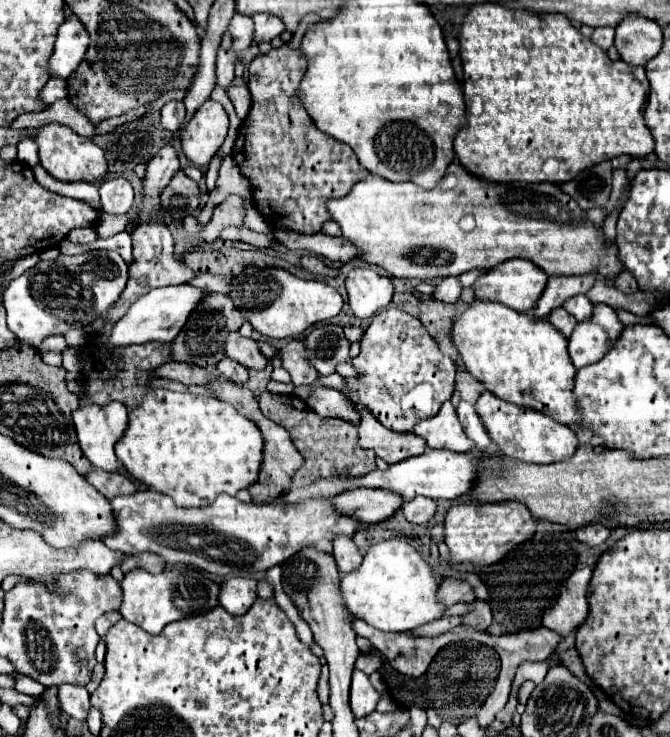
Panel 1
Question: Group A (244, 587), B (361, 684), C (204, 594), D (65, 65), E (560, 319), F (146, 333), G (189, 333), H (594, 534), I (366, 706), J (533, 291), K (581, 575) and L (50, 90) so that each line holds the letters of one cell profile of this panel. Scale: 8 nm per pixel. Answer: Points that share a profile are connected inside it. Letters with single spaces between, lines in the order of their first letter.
A
B I
C
D
E
F
G
H
J
K
L

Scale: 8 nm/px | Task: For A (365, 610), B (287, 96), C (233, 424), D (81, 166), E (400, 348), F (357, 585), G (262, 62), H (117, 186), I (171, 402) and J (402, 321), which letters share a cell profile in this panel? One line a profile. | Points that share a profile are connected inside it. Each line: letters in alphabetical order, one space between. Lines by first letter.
A F
B G
C I
D
E J
H

